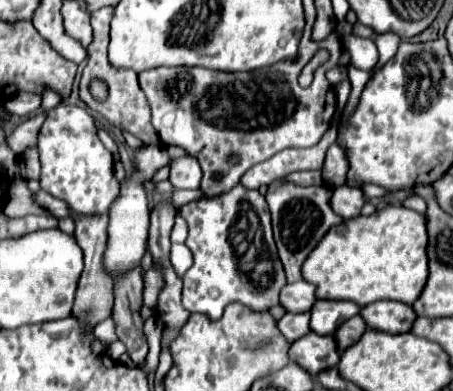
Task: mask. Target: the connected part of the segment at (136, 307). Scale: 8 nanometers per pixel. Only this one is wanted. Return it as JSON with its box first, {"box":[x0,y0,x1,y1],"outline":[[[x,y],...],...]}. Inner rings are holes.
{"box":[113,268,149,366],"outline":[[[141,268],[131,270],[123,280],[115,282],[115,306],[113,306],[113,318],[117,322],[117,336],[127,346],[127,354],[131,360],[139,366],[145,362],[145,356],[149,352],[147,338],[143,334],[143,280],[141,280]]]}

